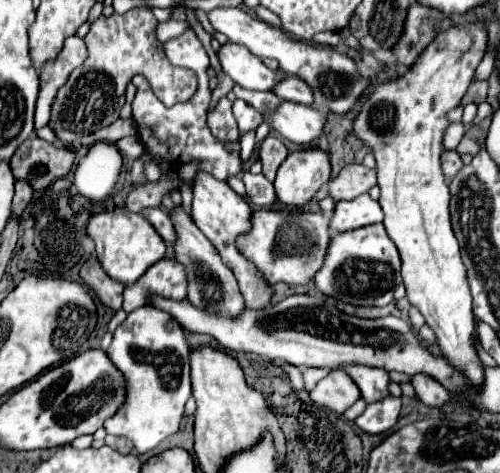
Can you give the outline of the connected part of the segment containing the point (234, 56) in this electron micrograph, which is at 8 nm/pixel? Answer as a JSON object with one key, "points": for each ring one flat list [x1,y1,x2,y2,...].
{"points":[[228,43,218,53,224,73,240,87,254,91,274,91,274,87,288,77,282,69,268,69,260,57,252,55,246,47]]}

